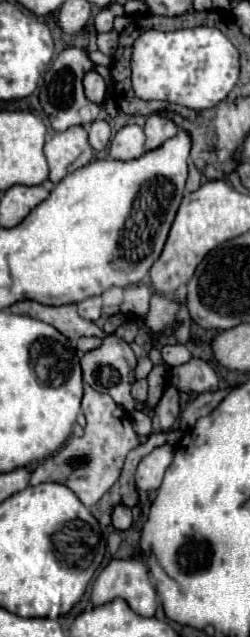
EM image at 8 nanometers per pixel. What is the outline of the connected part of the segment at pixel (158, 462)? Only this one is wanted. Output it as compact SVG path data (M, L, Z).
M165 444L155 448L151 454L147 454L135 472L135 480L137 480L137 488L143 492L149 490L157 490L163 482L163 474L165 470L171 466L173 462L173 446Z

